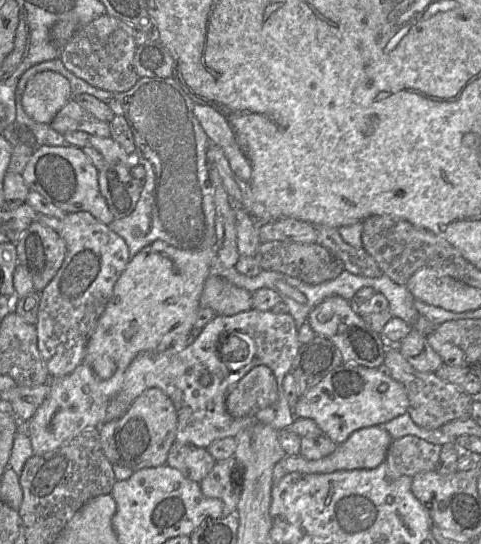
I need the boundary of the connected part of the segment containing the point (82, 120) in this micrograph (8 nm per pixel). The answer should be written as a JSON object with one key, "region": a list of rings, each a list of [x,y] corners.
{"region":[[[73,99],[57,113],[50,126],[63,135],[71,131],[83,131],[90,136],[111,137],[110,123],[97,119]]]}

